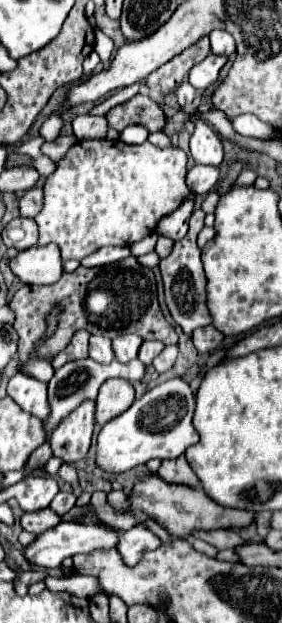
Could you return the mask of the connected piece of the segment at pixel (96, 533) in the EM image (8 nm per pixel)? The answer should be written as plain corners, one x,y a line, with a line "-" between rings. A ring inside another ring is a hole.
62,521
56,527
52,527
50,531
44,531
42,535
38,535
24,549
24,557
32,565
52,569
52,567
60,567
66,557
72,557
76,553
88,553
88,551
94,551
94,549
110,549
110,547
118,545
118,539
120,539
120,533
106,531
106,527
102,523
84,525
84,523
74,523
74,521

